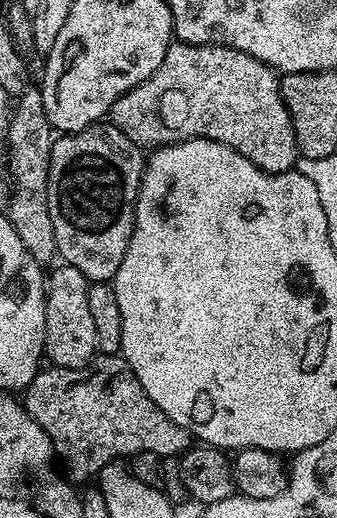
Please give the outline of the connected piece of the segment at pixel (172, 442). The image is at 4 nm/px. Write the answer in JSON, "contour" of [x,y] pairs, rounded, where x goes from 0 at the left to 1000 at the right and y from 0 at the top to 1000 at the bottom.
{"contour":[[[288,685],[240,712],[122,710],[83,749],[68,753],[65,780],[154,849],[157,876],[214,903],[217,931],[270,913],[273,919],[294,915],[297,903],[326,890],[389,886],[404,875],[454,875],[481,886],[531,884],[576,851],[570,838],[519,820],[457,778],[457,770],[421,755],[421,739],[409,739],[398,716],[356,685]]]}

